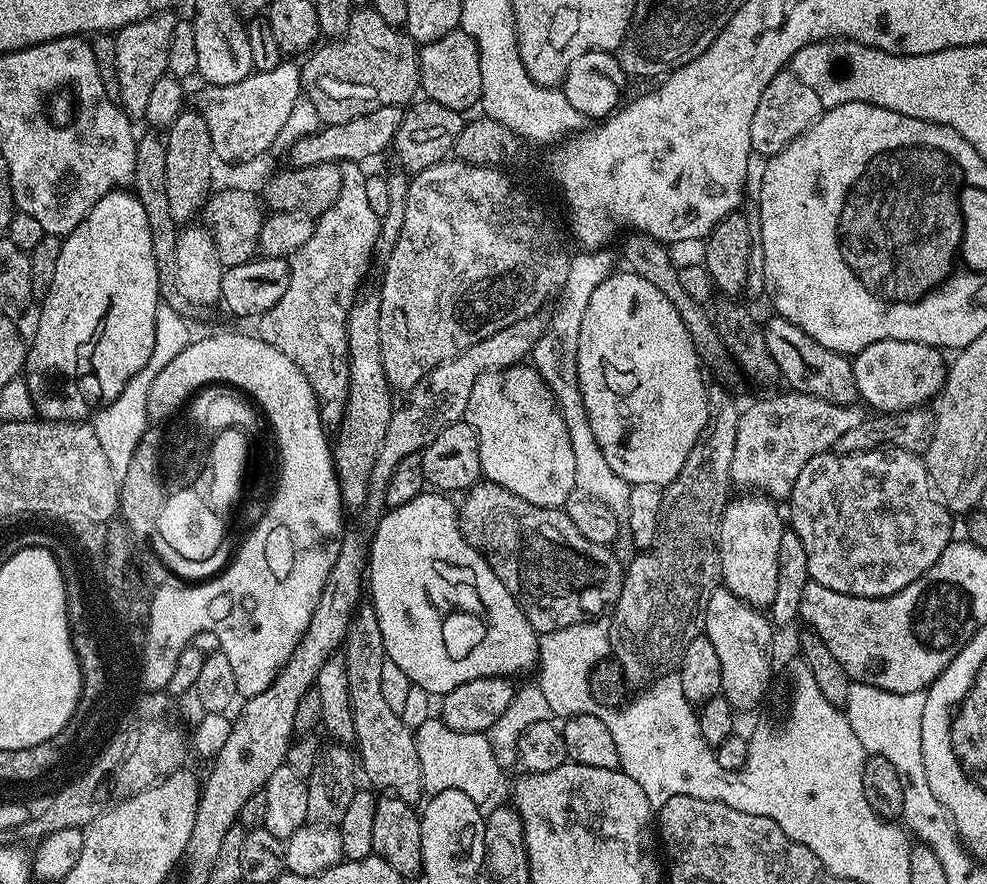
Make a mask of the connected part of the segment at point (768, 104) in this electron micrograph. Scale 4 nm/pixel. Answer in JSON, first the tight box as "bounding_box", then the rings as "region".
{"bounding_box":[750,70,825,158],"region":[[[791,70],[779,72],[762,90],[762,98],[758,98],[758,106],[754,110],[754,122],[750,122],[750,142],[753,153],[757,157],[767,158],[778,154],[794,138],[798,138],[811,124],[815,124],[825,111],[824,103],[798,78]]]}

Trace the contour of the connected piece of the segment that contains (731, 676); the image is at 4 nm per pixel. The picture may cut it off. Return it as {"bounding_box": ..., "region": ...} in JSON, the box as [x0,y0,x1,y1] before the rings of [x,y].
{"bounding_box":[703,587,773,710],"region":[[[719,587],[706,602],[703,635],[710,638],[722,665],[720,691],[737,710],[756,708],[768,692],[772,680],[773,625],[763,611],[738,598],[729,588]]]}

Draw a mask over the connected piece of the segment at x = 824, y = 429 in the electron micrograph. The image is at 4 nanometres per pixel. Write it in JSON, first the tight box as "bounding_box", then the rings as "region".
{"bounding_box":[730,390,865,502],"region":[[[784,390],[781,396],[756,400],[738,418],[734,458],[730,461],[732,484],[740,490],[755,490],[777,502],[787,501],[794,482],[798,482],[798,474],[802,474],[802,466],[810,458],[835,449],[838,438],[865,419],[865,409],[859,403],[835,404],[791,390]]]}

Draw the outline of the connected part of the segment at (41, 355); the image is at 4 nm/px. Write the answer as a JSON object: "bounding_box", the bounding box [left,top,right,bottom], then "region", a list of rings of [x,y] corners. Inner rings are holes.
{"bounding_box":[22,190,162,422],"region":[[[117,190],[106,194],[86,214],[86,218],[71,234],[63,237],[58,254],[58,266],[54,266],[54,282],[50,282],[50,290],[42,298],[44,304],[40,308],[40,317],[36,320],[36,333],[30,336],[28,357],[24,360],[22,379],[28,384],[32,406],[37,417],[46,420],[71,420],[84,422],[105,404],[112,404],[122,394],[122,390],[150,362],[150,354],[154,354],[154,330],[156,315],[162,307],[160,287],[158,286],[158,266],[154,262],[154,246],[150,242],[150,222],[146,222],[146,210],[142,210],[142,202],[132,190]]]}

